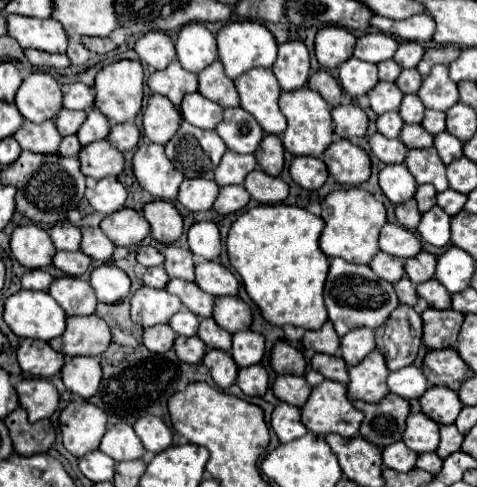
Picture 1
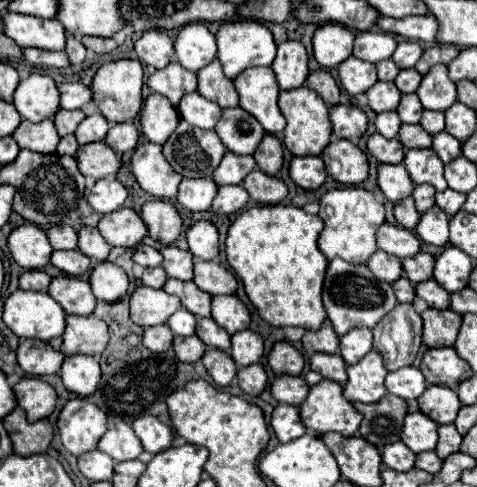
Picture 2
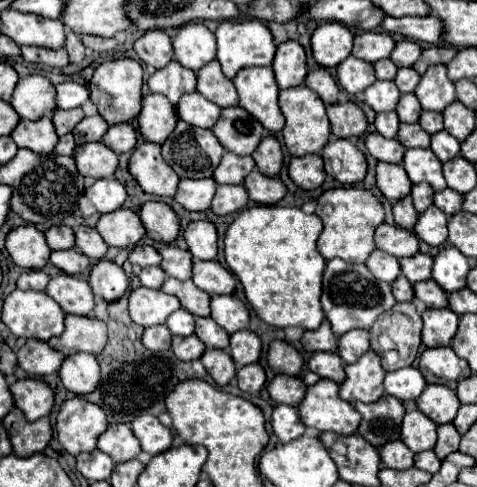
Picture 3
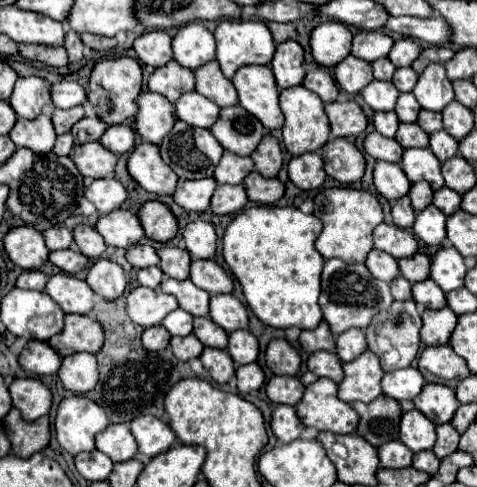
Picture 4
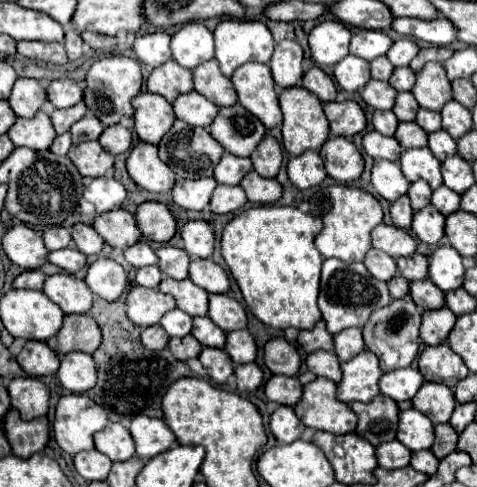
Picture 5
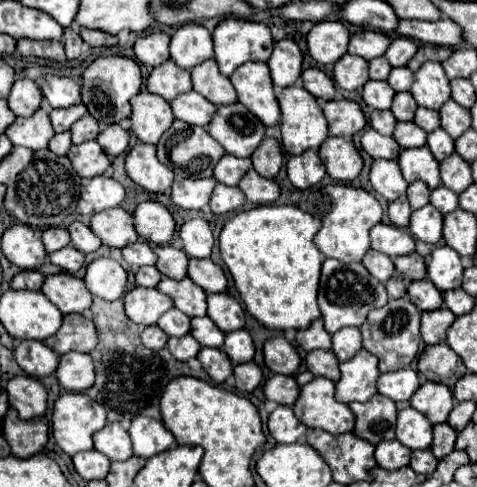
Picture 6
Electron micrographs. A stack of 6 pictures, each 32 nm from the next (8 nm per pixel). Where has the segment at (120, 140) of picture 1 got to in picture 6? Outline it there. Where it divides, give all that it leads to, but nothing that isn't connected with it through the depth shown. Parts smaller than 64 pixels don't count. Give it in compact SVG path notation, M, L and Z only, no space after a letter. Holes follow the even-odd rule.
M110 124L108 128L104 128L104 130L98 134L96 142L102 146L102 150L104 150L110 158L114 158L114 156L122 154L122 152L128 148L130 134L128 134L128 130L120 128L118 124Z

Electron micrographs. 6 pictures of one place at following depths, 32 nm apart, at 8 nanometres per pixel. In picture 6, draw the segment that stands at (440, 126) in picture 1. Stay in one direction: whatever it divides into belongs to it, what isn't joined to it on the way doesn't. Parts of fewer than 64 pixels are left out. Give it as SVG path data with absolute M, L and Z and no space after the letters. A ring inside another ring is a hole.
M418 108L416 114L414 114L414 122L426 130L426 132L432 132L440 126L440 116L436 110L428 110L428 108Z

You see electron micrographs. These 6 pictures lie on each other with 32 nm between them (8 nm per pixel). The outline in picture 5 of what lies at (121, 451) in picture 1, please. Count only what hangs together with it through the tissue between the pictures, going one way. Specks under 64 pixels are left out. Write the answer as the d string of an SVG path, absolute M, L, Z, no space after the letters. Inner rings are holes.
M108 424L94 436L96 450L106 454L112 462L122 462L134 456L134 444L130 432L122 424Z

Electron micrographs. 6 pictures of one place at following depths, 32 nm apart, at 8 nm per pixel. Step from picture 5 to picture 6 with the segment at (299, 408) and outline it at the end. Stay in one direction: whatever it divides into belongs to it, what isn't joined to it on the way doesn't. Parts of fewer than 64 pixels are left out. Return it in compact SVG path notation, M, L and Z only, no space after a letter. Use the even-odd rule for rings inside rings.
M316 376L300 388L294 414L308 428L322 428L330 434L352 432L354 428L352 410L346 404L336 402L334 382L322 376Z

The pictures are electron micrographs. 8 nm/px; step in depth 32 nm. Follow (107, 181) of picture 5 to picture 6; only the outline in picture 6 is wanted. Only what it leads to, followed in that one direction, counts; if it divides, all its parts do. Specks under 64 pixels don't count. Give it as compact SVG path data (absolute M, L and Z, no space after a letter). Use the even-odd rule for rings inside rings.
M102 174L102 176L92 178L84 186L82 198L94 206L94 212L100 212L100 210L108 210L108 208L118 206L124 198L124 188L116 180L112 180L110 176Z

